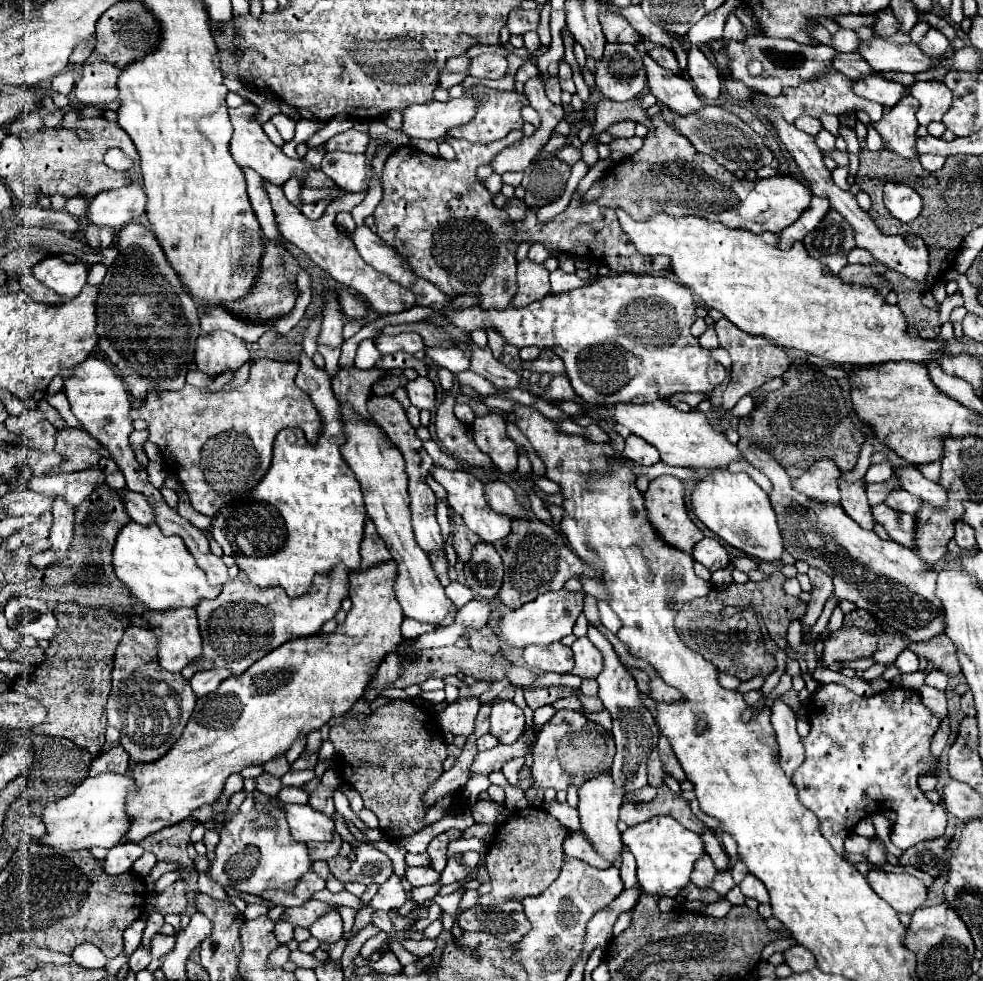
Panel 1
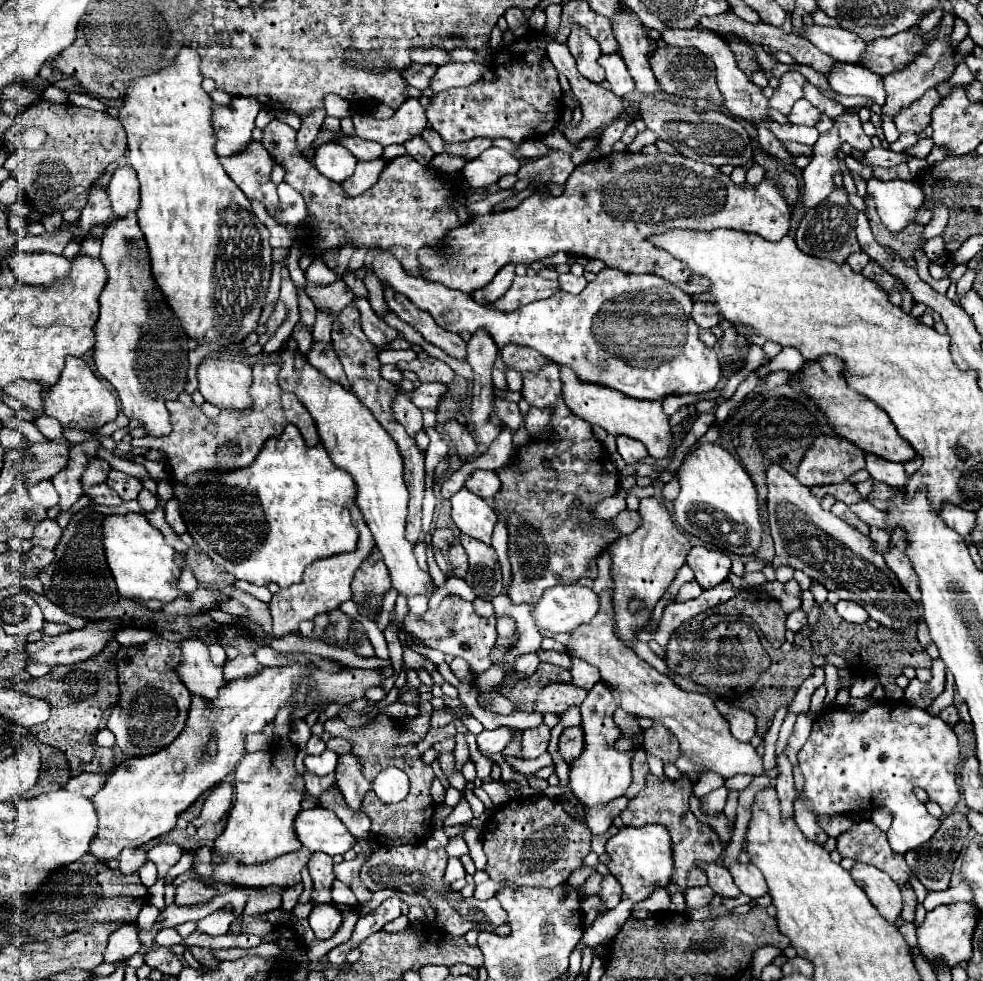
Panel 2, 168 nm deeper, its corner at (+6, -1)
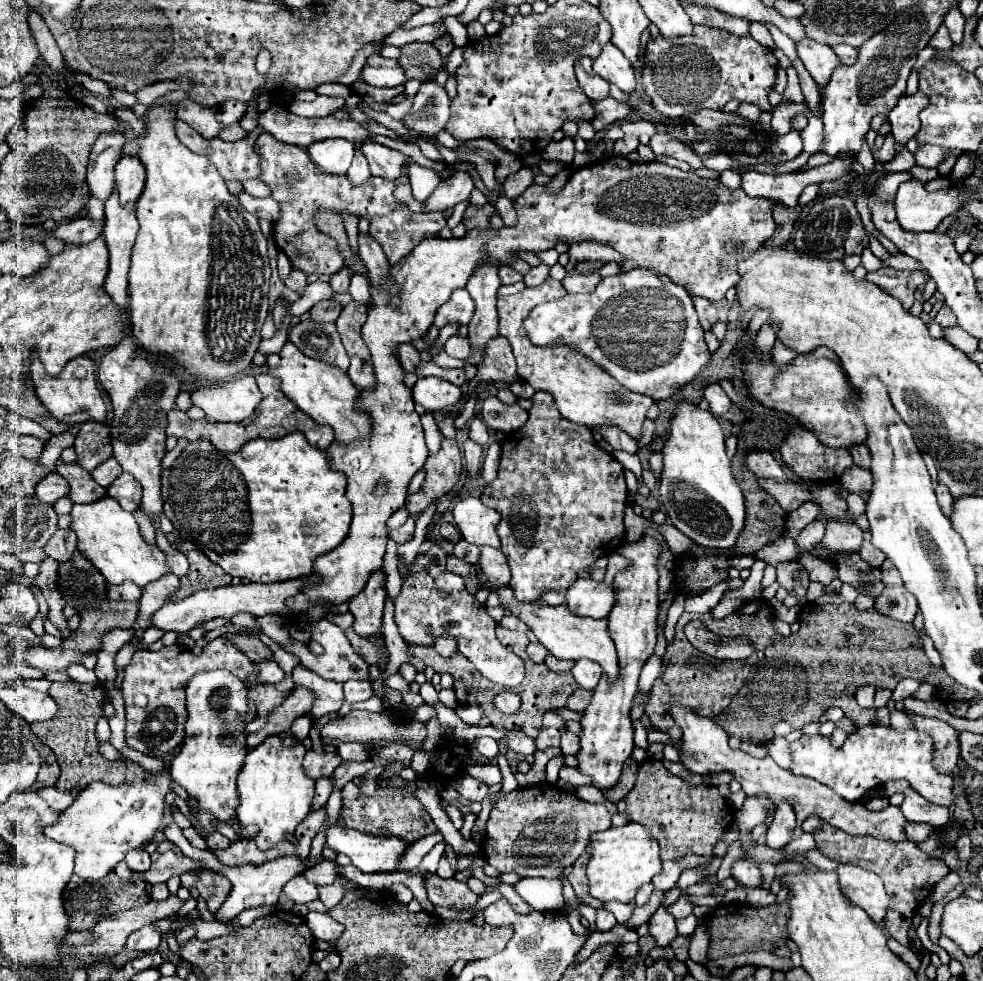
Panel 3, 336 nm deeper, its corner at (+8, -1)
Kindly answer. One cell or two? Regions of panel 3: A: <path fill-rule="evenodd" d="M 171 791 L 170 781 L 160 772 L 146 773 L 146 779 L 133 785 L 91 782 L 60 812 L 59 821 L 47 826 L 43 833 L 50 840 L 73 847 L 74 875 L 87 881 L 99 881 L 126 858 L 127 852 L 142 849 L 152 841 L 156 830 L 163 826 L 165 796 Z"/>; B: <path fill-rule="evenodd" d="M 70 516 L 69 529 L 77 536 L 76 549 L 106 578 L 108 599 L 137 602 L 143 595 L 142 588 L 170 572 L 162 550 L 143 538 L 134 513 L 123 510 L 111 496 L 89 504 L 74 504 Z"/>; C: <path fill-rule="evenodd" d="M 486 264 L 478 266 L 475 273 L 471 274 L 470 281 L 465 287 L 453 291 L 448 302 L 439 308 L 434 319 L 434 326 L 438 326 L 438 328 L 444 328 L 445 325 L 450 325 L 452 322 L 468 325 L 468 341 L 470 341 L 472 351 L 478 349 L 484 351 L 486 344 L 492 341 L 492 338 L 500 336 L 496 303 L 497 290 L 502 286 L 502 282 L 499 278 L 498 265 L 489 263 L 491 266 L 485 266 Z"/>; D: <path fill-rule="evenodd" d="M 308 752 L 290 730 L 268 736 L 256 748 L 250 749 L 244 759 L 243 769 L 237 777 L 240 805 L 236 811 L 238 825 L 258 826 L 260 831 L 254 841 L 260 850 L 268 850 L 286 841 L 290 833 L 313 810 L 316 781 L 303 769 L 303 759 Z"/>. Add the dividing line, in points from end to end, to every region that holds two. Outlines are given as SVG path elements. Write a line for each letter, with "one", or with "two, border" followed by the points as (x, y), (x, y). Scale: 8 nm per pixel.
A: one
B: two, border (107, 583), (120, 584), (125, 580), (129, 580), (141, 588)
C: two, border (463, 287), (474, 304), (468, 324)
D: one

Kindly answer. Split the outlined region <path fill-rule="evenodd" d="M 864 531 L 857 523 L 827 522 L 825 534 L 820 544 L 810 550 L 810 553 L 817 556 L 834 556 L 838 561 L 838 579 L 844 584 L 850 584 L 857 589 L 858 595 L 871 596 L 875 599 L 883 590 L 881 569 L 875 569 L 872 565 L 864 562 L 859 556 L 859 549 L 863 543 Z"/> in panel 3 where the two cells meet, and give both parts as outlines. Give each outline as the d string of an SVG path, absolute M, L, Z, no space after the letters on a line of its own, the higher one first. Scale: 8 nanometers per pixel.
M827 522L822 543L824 550L834 553L858 553L863 543L864 531L857 523Z
M822 543L817 544L810 553L817 556L834 556L838 561L838 579L844 584L850 584L857 589L858 595L871 596L875 599L883 590L881 569L875 569L872 565L864 562L859 553L834 553L824 550Z

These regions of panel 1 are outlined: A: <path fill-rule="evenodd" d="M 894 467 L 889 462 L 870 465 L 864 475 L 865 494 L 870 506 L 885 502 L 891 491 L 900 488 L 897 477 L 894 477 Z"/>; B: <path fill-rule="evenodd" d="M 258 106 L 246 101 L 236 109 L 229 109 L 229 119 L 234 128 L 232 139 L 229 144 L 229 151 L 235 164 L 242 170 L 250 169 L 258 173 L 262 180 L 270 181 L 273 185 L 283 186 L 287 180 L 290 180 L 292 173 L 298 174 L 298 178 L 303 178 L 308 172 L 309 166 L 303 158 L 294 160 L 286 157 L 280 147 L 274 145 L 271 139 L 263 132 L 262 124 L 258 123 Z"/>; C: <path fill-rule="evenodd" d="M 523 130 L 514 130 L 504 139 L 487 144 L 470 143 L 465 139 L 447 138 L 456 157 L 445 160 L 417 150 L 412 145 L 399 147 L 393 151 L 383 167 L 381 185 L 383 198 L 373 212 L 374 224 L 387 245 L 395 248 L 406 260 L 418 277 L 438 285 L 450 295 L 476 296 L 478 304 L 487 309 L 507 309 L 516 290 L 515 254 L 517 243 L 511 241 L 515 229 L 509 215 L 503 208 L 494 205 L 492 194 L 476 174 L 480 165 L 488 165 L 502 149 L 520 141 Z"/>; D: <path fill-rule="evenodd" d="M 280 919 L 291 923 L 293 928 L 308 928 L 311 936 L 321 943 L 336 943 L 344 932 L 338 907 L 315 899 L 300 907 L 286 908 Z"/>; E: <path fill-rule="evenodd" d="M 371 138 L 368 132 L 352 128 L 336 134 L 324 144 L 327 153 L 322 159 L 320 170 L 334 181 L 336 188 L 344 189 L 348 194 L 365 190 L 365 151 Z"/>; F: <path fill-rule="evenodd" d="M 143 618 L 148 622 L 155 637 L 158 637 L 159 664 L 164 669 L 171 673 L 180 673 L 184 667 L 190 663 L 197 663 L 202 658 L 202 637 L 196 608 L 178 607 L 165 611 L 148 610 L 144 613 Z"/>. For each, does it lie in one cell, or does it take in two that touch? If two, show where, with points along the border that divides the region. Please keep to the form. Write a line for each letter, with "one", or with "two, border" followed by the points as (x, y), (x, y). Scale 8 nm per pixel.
A: two, border (893, 476), (884, 481), (866, 483)
B: one
C: one
D: two, border (335, 907), (326, 911), (307, 927)
E: two, border (327, 152), (329, 150), (342, 150), (364, 154)
F: one

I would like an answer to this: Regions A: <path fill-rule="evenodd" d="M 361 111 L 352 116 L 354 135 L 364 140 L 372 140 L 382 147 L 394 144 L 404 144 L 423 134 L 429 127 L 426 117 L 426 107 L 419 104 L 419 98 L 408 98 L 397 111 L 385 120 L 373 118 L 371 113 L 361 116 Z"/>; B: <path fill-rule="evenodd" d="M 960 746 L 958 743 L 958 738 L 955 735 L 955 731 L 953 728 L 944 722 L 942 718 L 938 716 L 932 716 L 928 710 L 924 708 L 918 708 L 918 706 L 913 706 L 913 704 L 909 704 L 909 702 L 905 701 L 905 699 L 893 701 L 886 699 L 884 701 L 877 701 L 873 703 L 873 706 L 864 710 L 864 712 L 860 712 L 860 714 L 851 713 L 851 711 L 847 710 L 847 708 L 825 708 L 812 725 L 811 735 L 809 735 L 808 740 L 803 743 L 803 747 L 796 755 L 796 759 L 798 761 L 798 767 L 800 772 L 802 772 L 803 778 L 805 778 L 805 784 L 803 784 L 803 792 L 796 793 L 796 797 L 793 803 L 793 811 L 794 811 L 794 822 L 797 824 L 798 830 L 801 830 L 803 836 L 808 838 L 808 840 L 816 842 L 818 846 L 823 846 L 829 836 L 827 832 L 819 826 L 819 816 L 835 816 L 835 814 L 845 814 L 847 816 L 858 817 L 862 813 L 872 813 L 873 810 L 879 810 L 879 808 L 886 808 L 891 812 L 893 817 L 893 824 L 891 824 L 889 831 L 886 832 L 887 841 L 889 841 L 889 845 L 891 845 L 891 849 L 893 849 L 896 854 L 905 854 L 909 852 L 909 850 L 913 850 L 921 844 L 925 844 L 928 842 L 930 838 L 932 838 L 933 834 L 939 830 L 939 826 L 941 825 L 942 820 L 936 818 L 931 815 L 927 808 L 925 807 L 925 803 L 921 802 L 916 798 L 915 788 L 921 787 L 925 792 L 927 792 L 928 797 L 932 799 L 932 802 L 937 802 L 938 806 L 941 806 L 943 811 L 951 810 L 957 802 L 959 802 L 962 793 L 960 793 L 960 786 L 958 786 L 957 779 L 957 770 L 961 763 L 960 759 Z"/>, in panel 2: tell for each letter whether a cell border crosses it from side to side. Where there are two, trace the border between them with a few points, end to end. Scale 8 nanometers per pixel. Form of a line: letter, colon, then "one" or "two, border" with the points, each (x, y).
A: one
B: one

